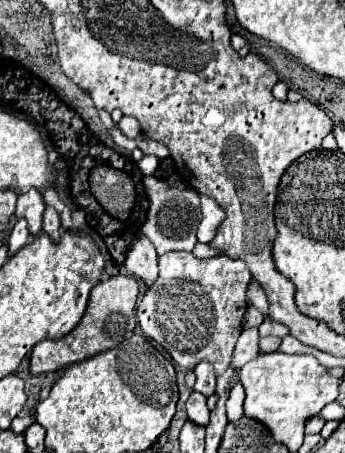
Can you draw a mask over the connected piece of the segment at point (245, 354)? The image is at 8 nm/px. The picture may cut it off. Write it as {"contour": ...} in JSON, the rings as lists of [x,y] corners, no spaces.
{"contour":[[[244,328],[234,350],[234,366],[242,366],[246,360],[256,358],[260,352],[258,348],[258,330],[256,328]]]}

